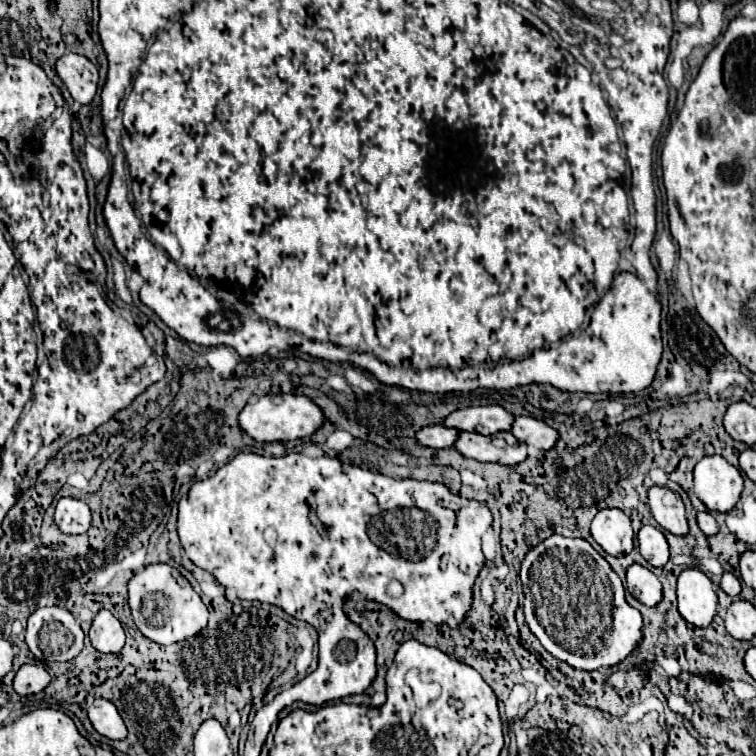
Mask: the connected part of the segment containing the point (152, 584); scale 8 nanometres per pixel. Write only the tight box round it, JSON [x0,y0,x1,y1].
[129,564,209,646]

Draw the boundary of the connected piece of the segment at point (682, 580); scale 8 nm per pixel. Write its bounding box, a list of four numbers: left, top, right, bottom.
[677,568,717,628]

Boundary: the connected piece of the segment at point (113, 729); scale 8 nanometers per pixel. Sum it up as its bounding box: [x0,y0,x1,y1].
[87,698,127,740]

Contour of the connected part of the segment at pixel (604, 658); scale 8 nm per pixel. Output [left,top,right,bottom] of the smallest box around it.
[519,534,643,672]

